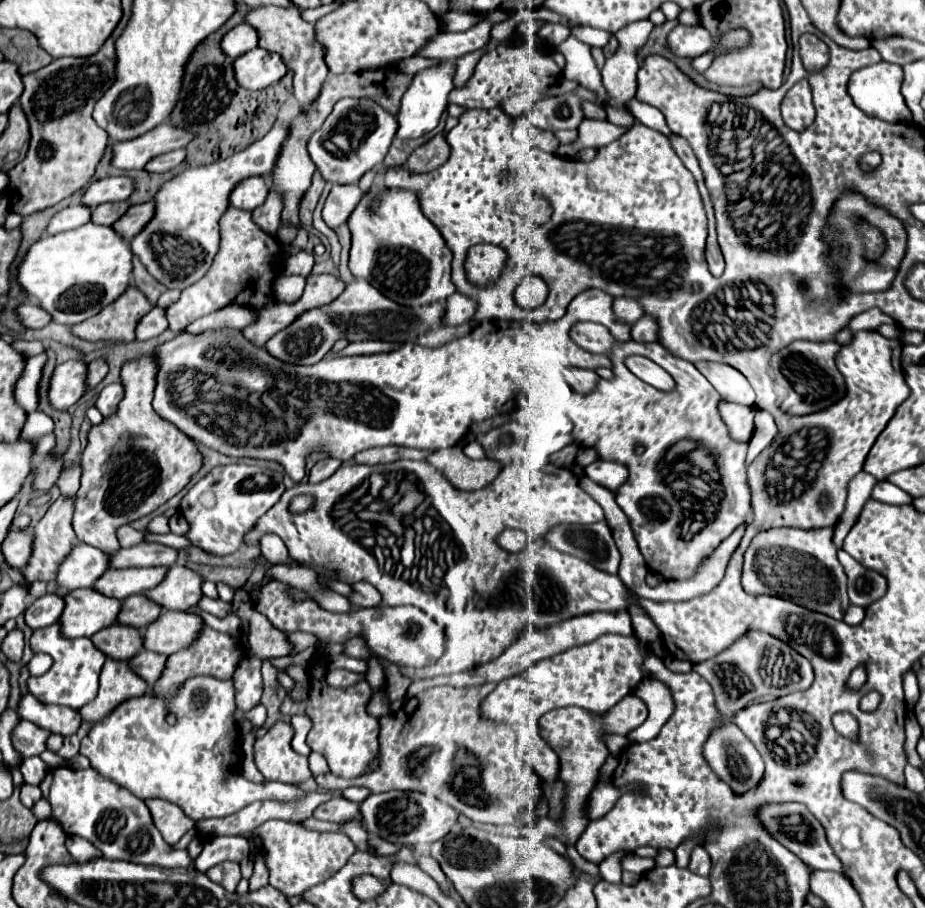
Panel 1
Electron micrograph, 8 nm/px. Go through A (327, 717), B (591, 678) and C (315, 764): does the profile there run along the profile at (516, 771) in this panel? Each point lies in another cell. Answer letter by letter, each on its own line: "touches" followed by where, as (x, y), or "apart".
A: touches (347, 778)
B: touches (491, 719)
C: touches (322, 774)

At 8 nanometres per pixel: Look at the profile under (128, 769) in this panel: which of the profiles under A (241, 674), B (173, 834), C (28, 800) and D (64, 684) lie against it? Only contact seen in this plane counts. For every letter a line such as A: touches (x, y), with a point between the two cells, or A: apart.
A: touches (234, 694)
B: touches (173, 804)
C: apart
D: apart

